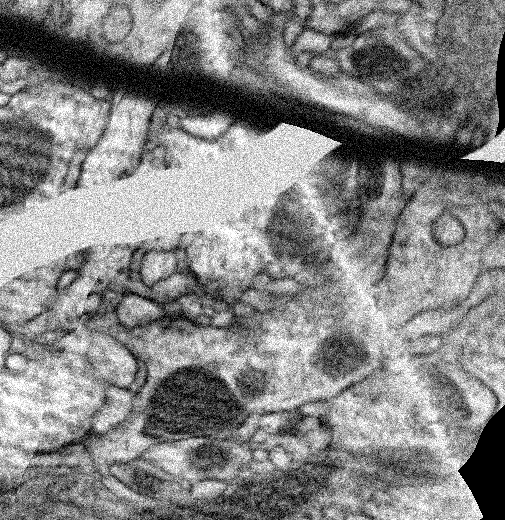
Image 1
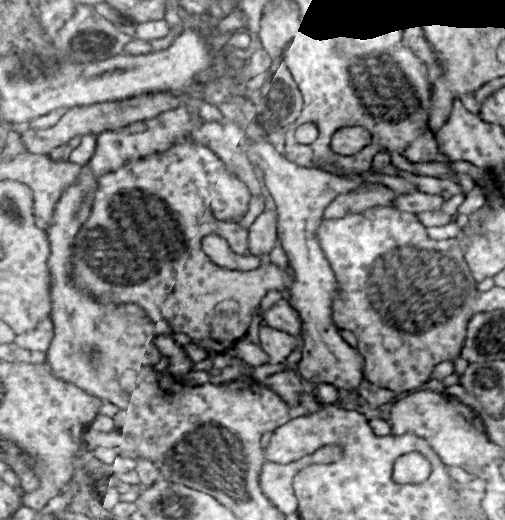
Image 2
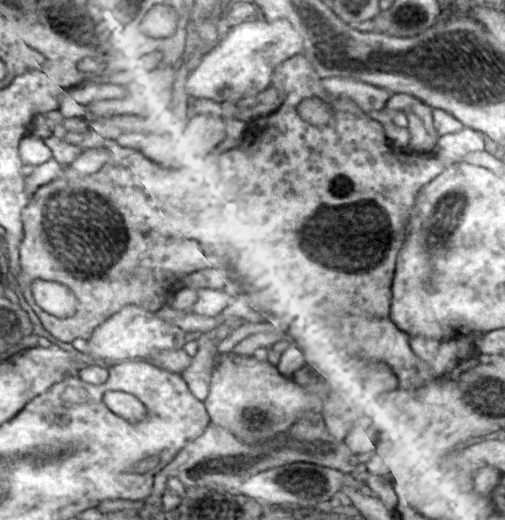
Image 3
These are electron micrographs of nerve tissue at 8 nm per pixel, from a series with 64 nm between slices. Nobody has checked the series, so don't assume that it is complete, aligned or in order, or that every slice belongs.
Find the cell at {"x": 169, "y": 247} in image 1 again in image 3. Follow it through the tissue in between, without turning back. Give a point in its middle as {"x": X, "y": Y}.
{"x": 183, "y": 302}

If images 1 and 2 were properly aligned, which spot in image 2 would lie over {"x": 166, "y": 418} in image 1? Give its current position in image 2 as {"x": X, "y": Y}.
{"x": 231, "y": 479}

